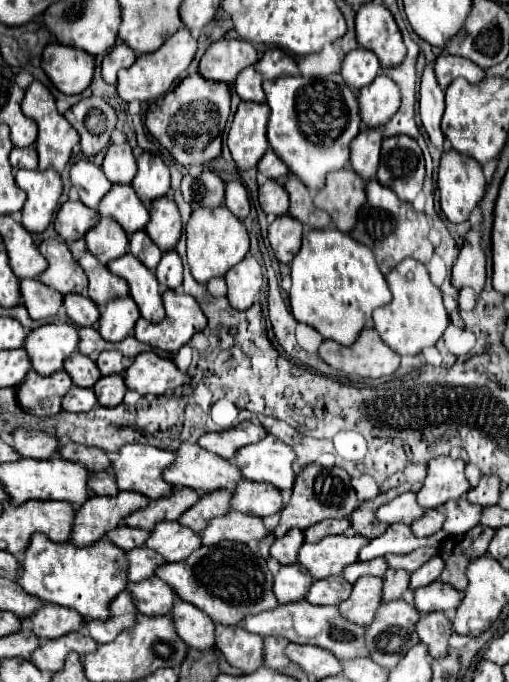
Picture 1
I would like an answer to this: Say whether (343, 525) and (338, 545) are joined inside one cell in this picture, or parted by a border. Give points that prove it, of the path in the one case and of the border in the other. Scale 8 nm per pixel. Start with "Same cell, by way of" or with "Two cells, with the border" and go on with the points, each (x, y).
Two cells, with the border (305, 543), (316, 543), (326, 538), (326, 536), (340, 535), (352, 532)

